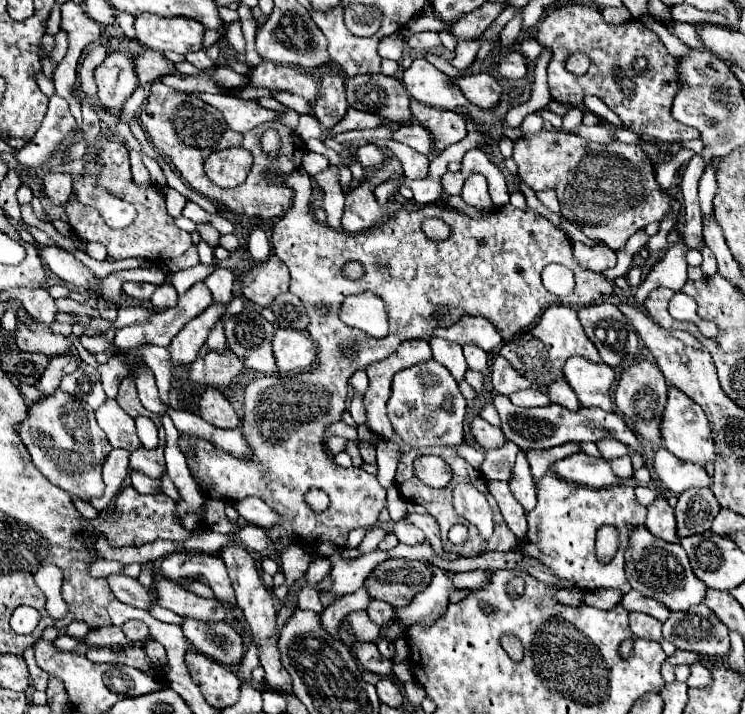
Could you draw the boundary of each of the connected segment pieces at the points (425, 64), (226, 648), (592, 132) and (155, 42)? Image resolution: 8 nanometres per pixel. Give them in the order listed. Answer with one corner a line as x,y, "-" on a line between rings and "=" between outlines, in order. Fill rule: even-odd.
413,59
411,67
405,69
403,73
403,85
405,89
409,91
409,95
425,105
431,105
431,107
439,107
439,109
457,109
457,107
463,107
467,105
467,99
465,95
461,93
461,89
457,87
457,77
449,77
445,73
441,73
439,69
435,69
427,59
=
195,619
183,621
185,637
195,645
197,651
205,653
209,659
235,665
243,657
243,641
235,629
227,623
201,623
=
603,123
603,125
595,125
595,127
587,127
587,125
577,125
575,135
583,137
583,139
589,139
589,141
595,141
595,143
613,143
615,141
615,127
=
143,13
135,19
135,29
137,29
139,43
155,51
175,51
175,53
187,55
189,51
203,49
205,27
197,23
195,19
187,19
187,17
169,17
167,19
167,17
157,17
153,13

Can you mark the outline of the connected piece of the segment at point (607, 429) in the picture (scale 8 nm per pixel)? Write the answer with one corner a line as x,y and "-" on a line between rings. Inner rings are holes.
495,395
493,405
499,411
501,429
507,437
507,441
513,441
523,451
549,449
549,447
557,447
563,443
587,443
587,441
597,443
605,437
611,437
611,439
617,439
619,443
627,445
635,453
643,453
641,441
637,439
633,429
623,421
623,417
619,417
615,411
603,411
599,407
583,407
583,405
577,411
569,411
567,407
561,407
555,403
551,403
547,407
537,407
537,409
519,409
513,403
509,403
509,399
505,395

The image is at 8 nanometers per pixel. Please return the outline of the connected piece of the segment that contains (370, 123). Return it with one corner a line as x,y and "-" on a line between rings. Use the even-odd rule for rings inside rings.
349,109
345,113
345,117
327,133
327,137
333,137
333,135
343,133
343,131
353,131
353,129
373,129
373,127
379,127
379,125
381,125
381,119
377,119
375,115
363,113
363,111
357,111
357,109

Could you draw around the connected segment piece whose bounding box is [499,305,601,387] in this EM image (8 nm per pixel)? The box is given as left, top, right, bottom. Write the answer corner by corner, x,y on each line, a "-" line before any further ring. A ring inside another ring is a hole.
551,305
545,309
545,313
541,315
541,321
533,327
533,331
529,331
527,335
521,335
515,341
509,341
501,347
499,351
501,357
505,357
521,375
529,377
535,383
541,385
549,385
553,379
561,377
563,365
569,357
573,355
581,355
589,361
601,361
595,345
589,341
589,337
585,335
579,319
577,319
577,311
565,305

